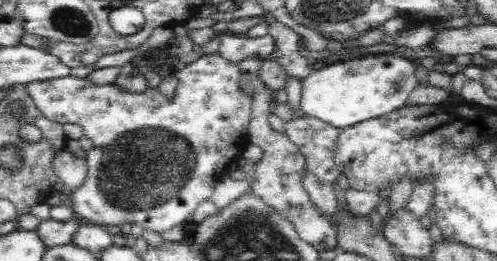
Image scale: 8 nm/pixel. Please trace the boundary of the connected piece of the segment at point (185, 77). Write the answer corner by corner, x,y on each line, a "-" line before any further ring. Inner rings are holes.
215,51
209,55
197,58
196,61
191,62
183,68
183,71
179,71
175,75
177,77
178,87
176,97
173,100
167,99
158,89
148,88
143,93
127,93
127,91
125,92
115,86
114,83
111,85
93,86
86,79
71,77
69,74
66,77
59,77
57,80
35,81
26,85
29,96
35,100
38,111
45,118
59,123
61,126
65,123
79,125
83,129
85,137
88,137
93,141
93,145
95,145
95,149
87,151
87,157
85,157
87,168
85,179
81,182
81,185
69,191
69,206
73,209
76,219
86,224
96,224
113,231
116,231
118,227
125,223
131,225
139,223
143,227
143,230
155,231
155,233
170,230
181,223
185,223
189,219
189,215
195,211
198,203
203,201
203,199
207,199
207,197
211,197
213,187
219,183
219,178
225,173
227,167
240,157
244,150
243,148
248,145
247,132
248,126
250,125
254,93
244,91
240,87
239,83
242,80
242,75
238,64
223,58
219,51

